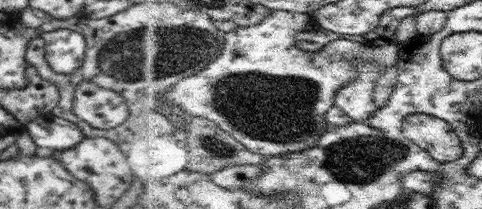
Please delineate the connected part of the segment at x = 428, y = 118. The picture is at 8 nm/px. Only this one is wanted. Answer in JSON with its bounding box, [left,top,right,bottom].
[403,114,466,163]

